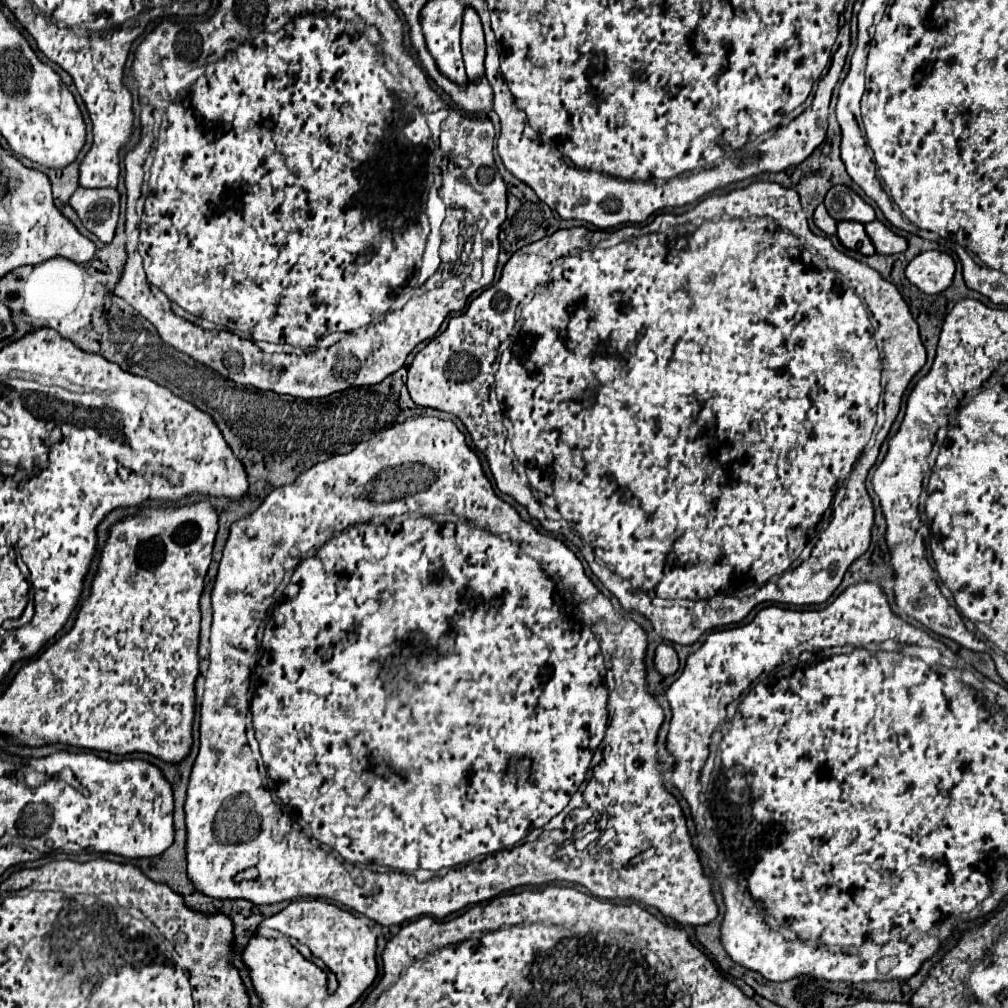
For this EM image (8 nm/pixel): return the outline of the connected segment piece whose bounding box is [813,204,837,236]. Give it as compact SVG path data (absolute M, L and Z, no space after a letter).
M819 204L817 206L817 210L815 210L815 226L819 228L819 230L823 230L825 234L835 234L835 226L837 226L837 222L829 216L829 212L827 212L827 208L823 206L823 204Z

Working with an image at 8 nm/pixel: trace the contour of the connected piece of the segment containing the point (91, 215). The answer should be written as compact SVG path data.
M79 188L69 202L87 230L91 230L105 244L113 240L121 204L121 192L117 188Z

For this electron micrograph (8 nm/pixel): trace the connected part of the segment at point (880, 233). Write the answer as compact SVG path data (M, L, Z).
M879 220L865 224L865 230L867 230L871 242L875 244L877 254L899 254L899 252L905 252L909 246L903 236L897 236Z

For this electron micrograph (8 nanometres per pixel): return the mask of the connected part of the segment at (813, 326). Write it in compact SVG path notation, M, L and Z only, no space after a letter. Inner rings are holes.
M755 182L725 196L709 196L691 209L691 212L659 214L649 226L623 226L615 232L589 230L585 226L579 226L557 230L543 240L519 248L505 264L501 280L483 290L469 304L469 310L453 316L447 330L435 336L415 356L407 374L407 388L411 398L419 406L451 412L463 422L473 438L475 448L485 454L497 488L525 506L529 516L539 520L545 530L561 534L569 542L573 542L581 550L593 574L619 600L623 610L639 612L641 616L645 616L661 638L675 644L691 646L711 628L741 622L761 602L797 606L823 604L837 590L851 562L865 554L869 548L875 508L865 488L865 480L871 466L877 462L879 448L887 438L891 424L899 414L905 390L911 378L923 368L923 364L925 346L919 338L919 326L895 284L883 280L881 274L871 266L839 252L829 238L813 234L807 226L803 206L795 190L783 188L775 182ZM881 385L885 391L883 430L879 430L877 434L875 446L861 456L875 428ZM507 432L517 460L525 466L527 478L519 478L511 458L505 454ZM847 478L849 484L845 500L833 510L829 528L821 532L821 538L813 548L809 560L801 562L795 570L787 570L793 560L801 556L807 542L821 530L825 518L829 518L833 496Z

